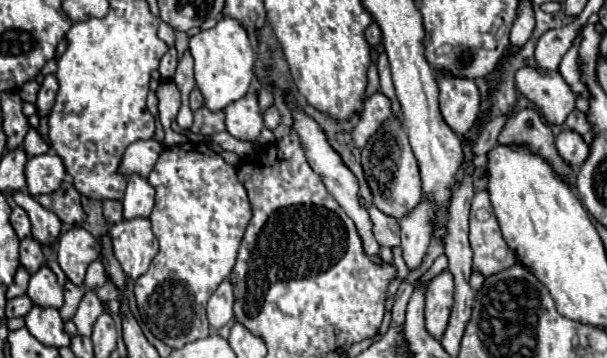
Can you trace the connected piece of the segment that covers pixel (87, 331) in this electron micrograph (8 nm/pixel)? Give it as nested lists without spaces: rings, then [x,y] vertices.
[[[88,290],[84,294],[84,298],[80,300],[78,304],[78,310],[74,314],[74,324],[78,328],[78,334],[82,336],[90,336],[92,334],[92,328],[94,328],[94,322],[98,320],[98,316],[104,312],[104,304],[102,300],[98,298],[98,294],[94,290]]]

